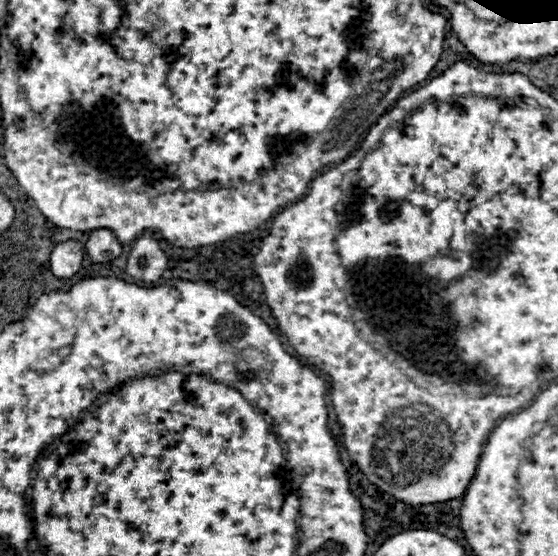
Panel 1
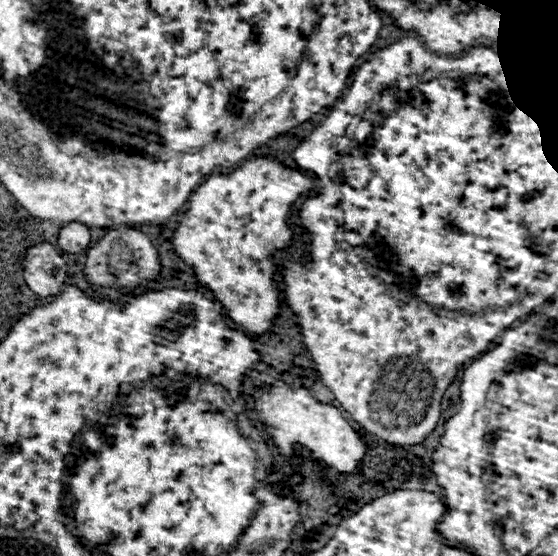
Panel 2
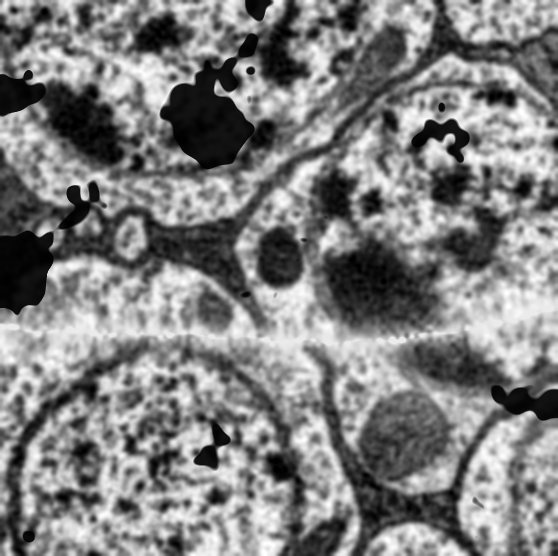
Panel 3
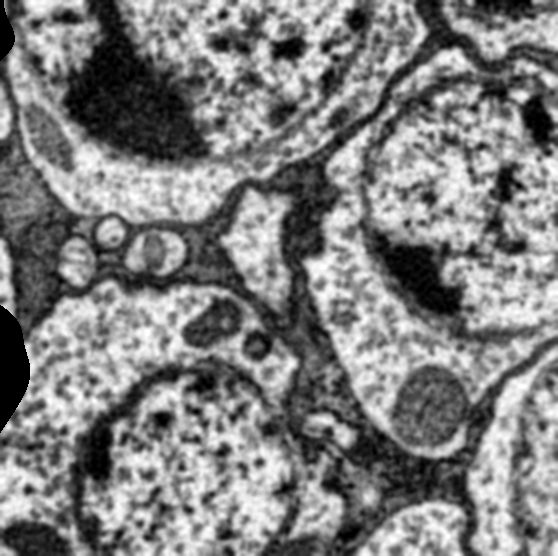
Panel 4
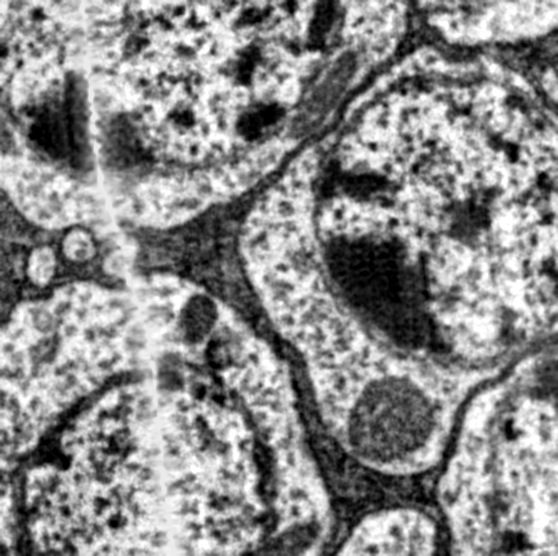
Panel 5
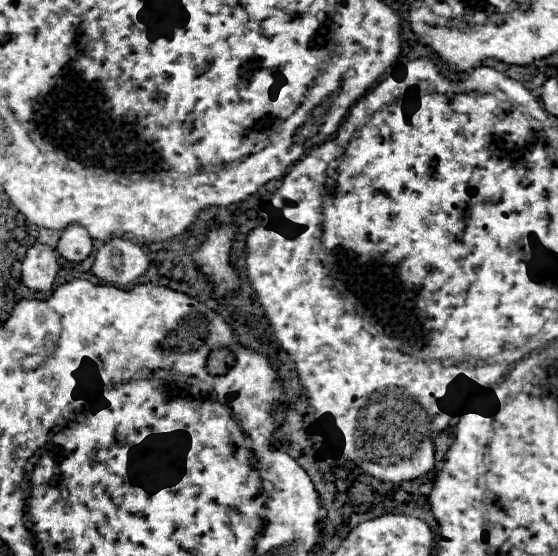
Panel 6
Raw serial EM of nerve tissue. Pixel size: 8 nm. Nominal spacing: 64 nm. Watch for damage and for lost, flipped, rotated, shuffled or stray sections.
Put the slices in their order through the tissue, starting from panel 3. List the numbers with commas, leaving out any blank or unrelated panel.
3, 1, 5, 6, 4, 2

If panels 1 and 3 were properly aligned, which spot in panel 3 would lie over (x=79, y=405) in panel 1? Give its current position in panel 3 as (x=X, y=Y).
(x=73, y=386)

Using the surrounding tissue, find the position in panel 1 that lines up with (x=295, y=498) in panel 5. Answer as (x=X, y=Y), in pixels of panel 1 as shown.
(x=315, y=521)

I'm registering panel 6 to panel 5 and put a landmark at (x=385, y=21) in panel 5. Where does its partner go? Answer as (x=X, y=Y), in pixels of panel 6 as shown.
(x=386, y=28)

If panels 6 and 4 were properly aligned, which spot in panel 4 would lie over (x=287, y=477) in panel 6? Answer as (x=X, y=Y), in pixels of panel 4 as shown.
(x=326, y=459)

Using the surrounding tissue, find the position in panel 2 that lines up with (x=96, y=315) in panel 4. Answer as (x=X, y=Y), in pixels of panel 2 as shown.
(x=65, y=316)

